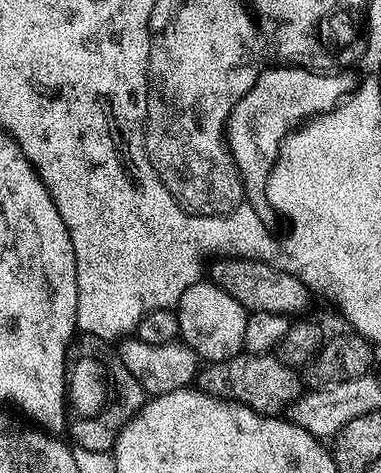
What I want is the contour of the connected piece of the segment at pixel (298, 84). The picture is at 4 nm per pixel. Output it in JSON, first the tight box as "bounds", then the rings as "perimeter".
{"bounds":[226,66,354,220],"perimeter":[[[274,66],[261,72],[254,88],[250,88],[232,109],[226,123],[228,147],[244,181],[247,205],[256,209],[258,217],[266,220],[272,216],[267,192],[274,165],[274,147],[283,146],[293,131],[309,120],[334,109],[353,89],[354,81],[348,74],[351,73],[305,70],[303,66]]]}

